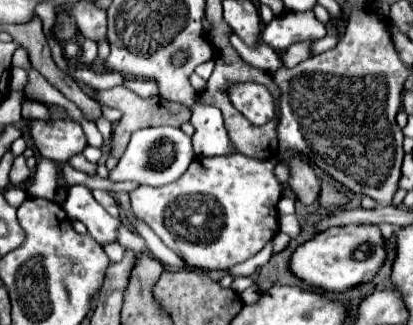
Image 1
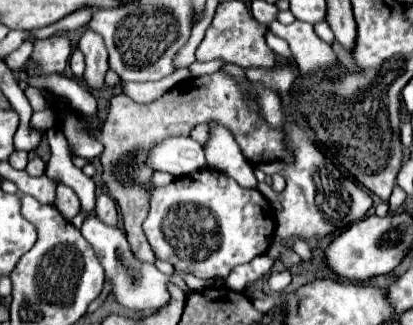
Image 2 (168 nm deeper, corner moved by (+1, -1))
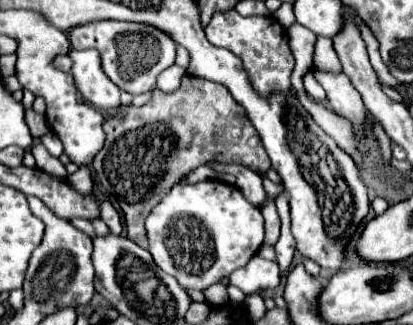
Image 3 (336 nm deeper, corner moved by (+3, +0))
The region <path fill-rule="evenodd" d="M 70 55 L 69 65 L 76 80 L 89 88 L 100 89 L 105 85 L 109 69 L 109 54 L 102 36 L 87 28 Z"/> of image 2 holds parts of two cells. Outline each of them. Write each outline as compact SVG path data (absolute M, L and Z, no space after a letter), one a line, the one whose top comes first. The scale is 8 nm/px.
M87 28L77 43L77 48L85 56L85 71L82 82L89 88L100 89L105 85L105 75L109 69L109 54L102 36Z
M74 47L73 52L70 55L69 65L76 80L82 81L85 71L85 56L81 54L81 50L77 47Z

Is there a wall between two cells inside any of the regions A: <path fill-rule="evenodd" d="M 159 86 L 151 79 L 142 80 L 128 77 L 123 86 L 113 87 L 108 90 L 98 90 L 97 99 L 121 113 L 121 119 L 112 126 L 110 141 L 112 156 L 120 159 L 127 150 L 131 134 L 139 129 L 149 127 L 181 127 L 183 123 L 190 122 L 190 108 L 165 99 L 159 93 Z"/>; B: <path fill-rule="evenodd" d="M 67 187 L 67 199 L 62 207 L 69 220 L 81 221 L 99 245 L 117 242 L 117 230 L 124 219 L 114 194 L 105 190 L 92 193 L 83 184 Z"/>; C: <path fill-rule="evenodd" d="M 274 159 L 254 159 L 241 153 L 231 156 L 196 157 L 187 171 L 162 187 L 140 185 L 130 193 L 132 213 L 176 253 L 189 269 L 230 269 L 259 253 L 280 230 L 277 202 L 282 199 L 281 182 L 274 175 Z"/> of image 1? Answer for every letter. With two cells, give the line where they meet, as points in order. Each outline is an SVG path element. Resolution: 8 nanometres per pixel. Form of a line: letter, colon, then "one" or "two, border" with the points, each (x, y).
A: two, border (123, 86), (144, 98), (159, 94)
B: two, border (93, 193), (93, 197), (110, 214), (122, 217)
C: one

